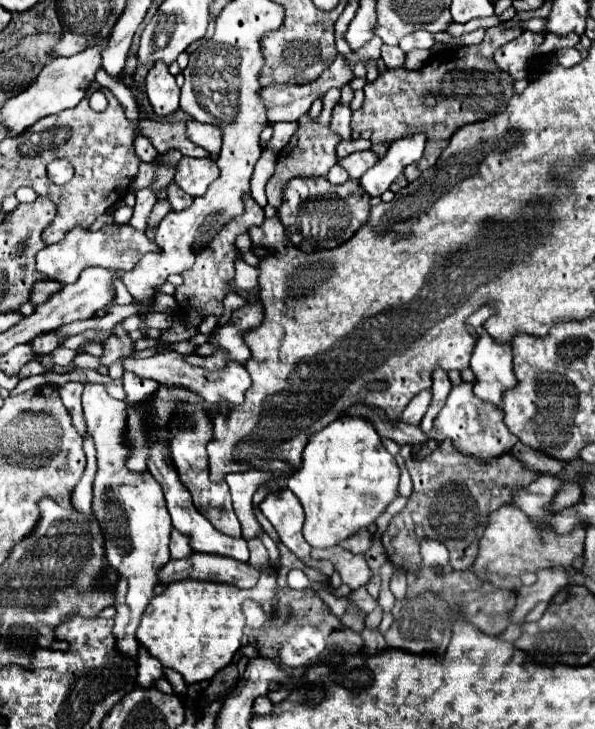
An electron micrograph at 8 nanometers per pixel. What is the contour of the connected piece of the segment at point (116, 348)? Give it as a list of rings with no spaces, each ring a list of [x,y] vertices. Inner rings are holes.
[[[120,325],[116,327],[116,331],[106,339],[106,341],[100,341],[104,353],[100,357],[100,363],[104,367],[110,367],[114,361],[122,359],[122,357],[128,357],[132,355],[136,349],[134,349],[134,341],[130,339],[128,331],[124,331]]]

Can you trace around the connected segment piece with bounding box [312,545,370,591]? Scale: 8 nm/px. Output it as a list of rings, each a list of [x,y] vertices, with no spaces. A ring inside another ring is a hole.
[[[340,545],[332,549],[312,549],[314,559],[330,559],[334,569],[340,573],[342,583],[348,585],[352,591],[366,585],[370,579],[370,569],[366,565],[366,559],[354,553],[348,553]]]

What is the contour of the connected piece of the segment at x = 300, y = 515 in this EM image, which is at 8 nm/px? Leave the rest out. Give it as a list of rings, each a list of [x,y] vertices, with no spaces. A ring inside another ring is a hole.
[[[284,489],[280,495],[268,495],[260,503],[262,513],[268,517],[268,521],[274,525],[274,529],[280,535],[280,541],[300,559],[304,565],[320,569],[320,563],[310,557],[310,547],[302,537],[302,523],[304,523],[304,511],[300,501],[296,501],[296,495],[290,489]]]

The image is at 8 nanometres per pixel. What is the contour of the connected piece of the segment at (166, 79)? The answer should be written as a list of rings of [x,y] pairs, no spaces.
[[[156,63],[150,67],[146,75],[146,97],[158,115],[172,115],[178,109],[180,89],[166,65]]]

